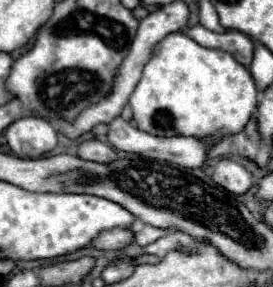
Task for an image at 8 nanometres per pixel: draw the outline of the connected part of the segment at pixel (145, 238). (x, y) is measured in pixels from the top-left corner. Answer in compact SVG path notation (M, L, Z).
M144 225L139 231L135 234L135 241L140 245L141 247L144 247L157 239L160 239L160 237L164 237L168 231L166 229L160 229L156 227L152 227L150 225Z

